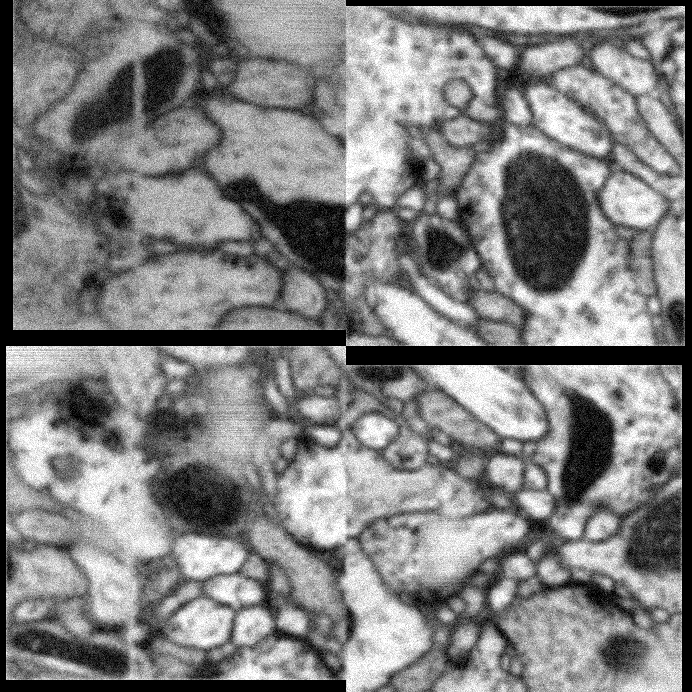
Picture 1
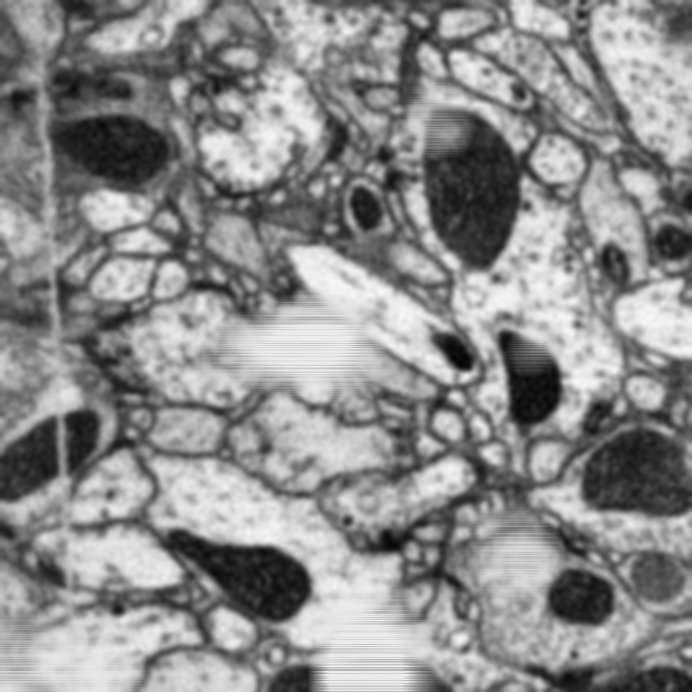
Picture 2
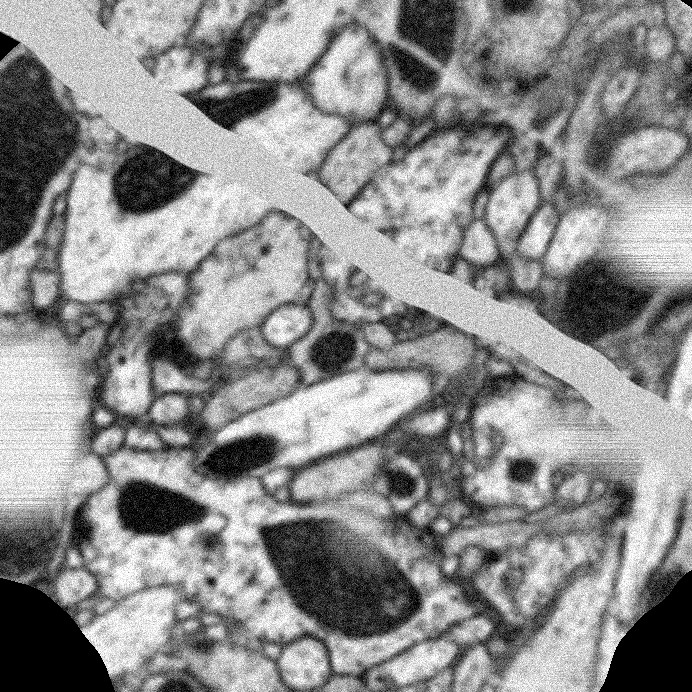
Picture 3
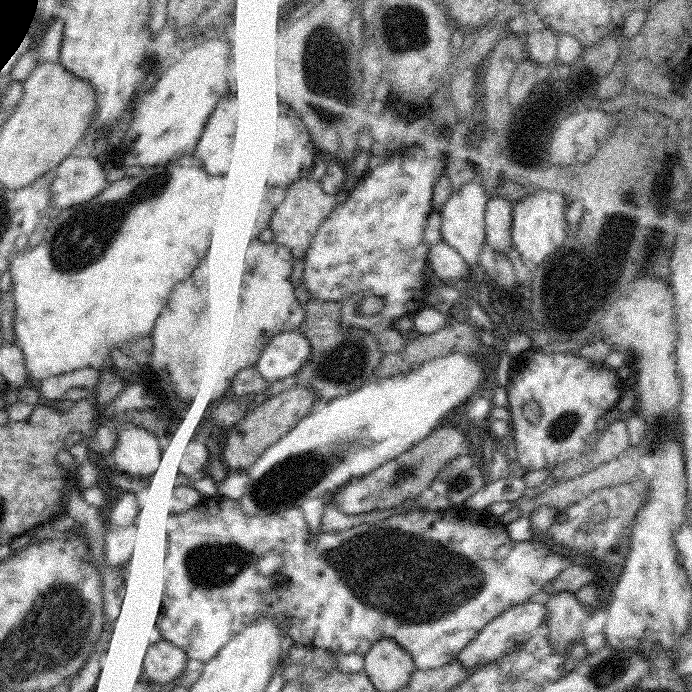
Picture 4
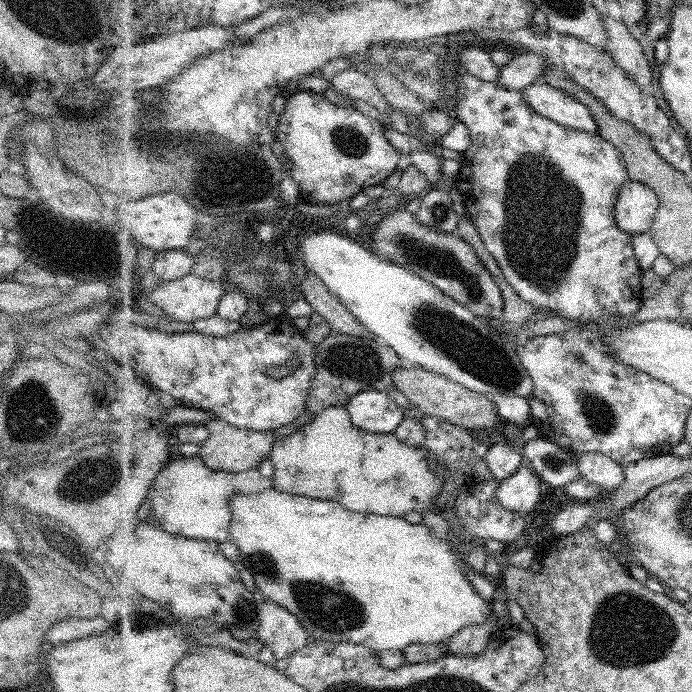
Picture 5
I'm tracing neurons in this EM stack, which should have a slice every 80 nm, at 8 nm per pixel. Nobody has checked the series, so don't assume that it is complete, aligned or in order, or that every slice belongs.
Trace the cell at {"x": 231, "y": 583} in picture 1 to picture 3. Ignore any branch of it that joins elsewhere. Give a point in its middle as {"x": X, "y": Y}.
{"x": 532, "y": 242}

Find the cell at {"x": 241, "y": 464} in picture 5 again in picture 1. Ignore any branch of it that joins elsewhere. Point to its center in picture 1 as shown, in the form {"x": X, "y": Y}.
{"x": 272, "y": 84}

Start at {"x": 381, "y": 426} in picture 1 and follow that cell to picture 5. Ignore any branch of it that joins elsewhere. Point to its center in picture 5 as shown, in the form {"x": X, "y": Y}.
{"x": 373, "y": 411}

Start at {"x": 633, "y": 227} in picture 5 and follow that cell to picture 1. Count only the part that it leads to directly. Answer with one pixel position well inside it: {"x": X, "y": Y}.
{"x": 627, "y": 201}

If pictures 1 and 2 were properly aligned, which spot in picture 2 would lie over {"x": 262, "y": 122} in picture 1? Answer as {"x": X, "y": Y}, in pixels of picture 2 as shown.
{"x": 187, "y": 467}

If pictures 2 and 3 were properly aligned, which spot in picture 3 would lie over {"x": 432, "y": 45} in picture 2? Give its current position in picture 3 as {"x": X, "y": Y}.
{"x": 471, "y": 643}

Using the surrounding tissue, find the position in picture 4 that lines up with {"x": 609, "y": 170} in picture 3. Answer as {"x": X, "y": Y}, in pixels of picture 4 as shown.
{"x": 539, "y": 165}

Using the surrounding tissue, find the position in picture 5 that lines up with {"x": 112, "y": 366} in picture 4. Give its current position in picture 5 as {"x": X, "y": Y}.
{"x": 440, "y": 543}

